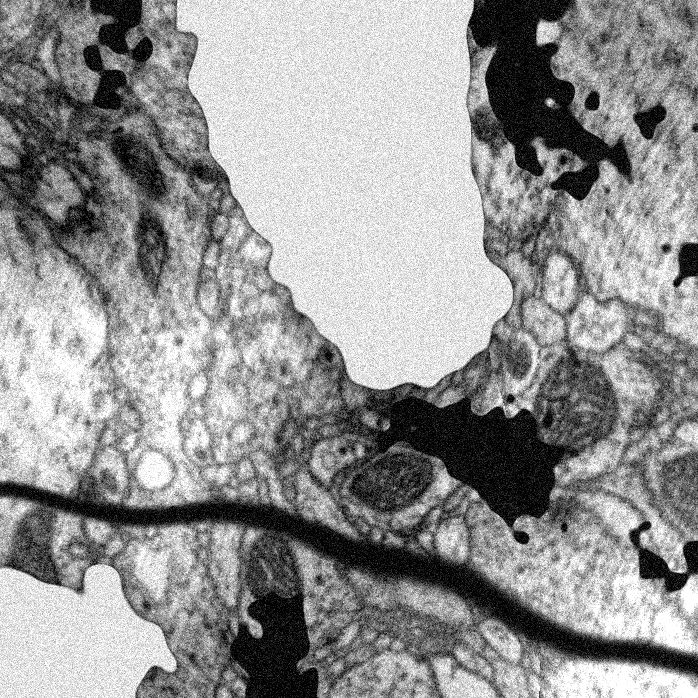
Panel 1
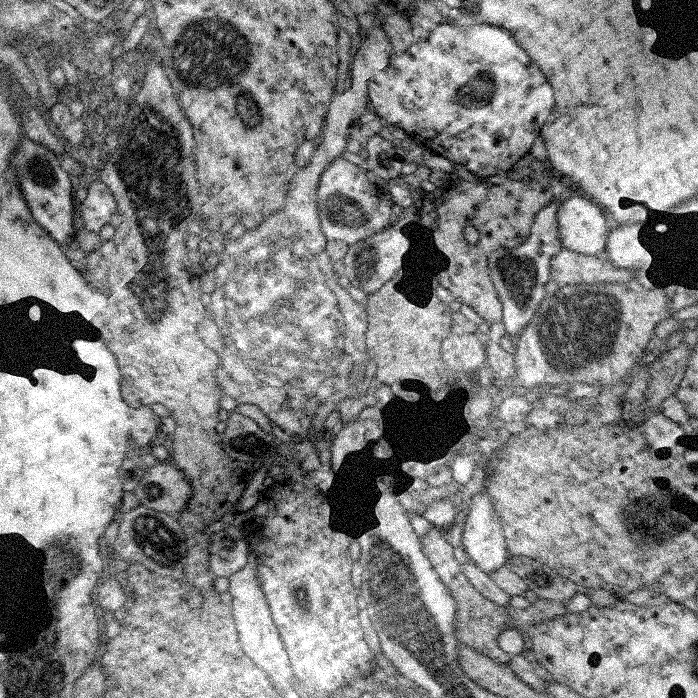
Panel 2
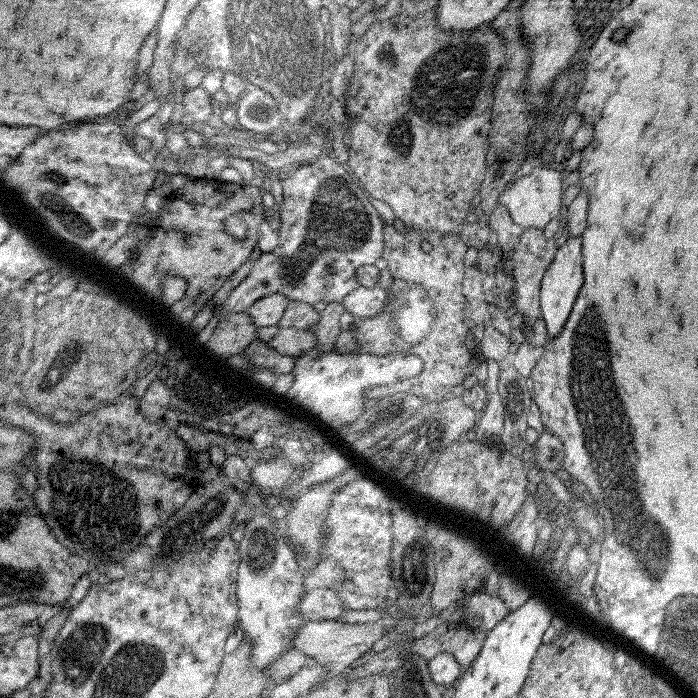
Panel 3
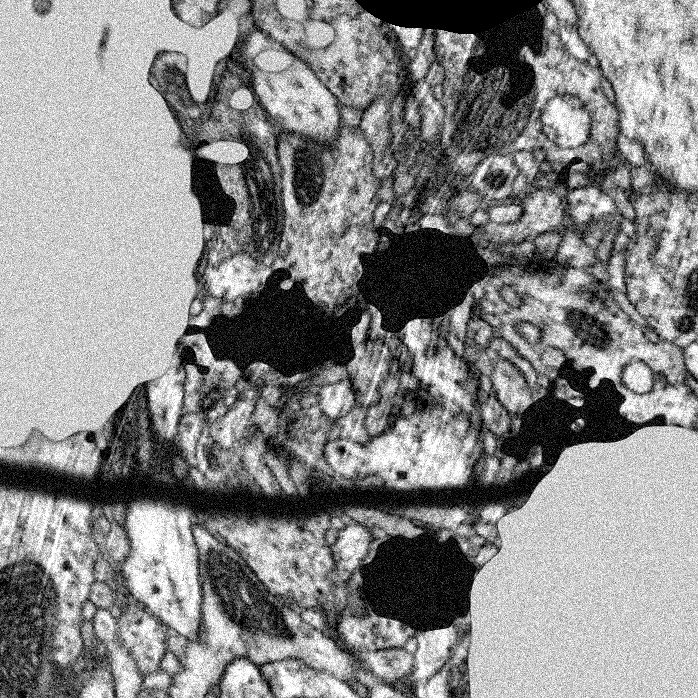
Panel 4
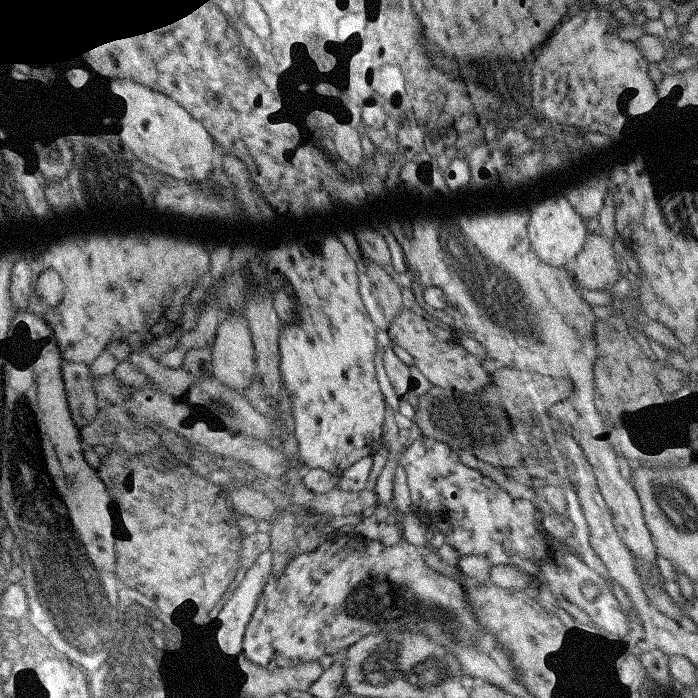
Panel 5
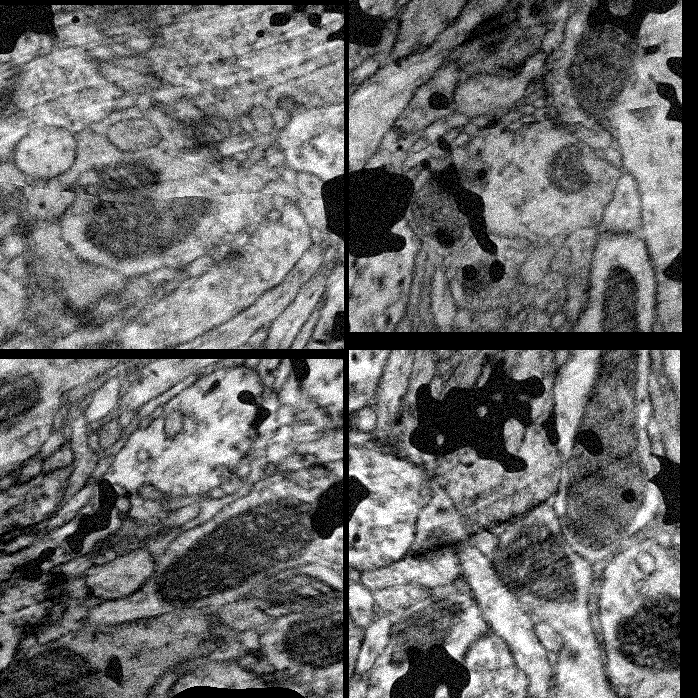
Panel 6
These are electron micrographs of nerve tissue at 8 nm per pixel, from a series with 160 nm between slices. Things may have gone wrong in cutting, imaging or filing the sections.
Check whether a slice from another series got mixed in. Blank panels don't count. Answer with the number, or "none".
none

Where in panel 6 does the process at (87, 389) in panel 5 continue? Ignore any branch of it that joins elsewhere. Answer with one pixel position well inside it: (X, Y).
(581, 243)

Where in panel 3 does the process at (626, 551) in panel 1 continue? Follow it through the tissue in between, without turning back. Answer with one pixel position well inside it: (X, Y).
(98, 489)

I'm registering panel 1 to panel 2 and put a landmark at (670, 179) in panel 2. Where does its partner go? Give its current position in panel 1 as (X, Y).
(652, 251)

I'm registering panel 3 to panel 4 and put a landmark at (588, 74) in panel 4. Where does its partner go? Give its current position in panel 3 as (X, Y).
(168, 7)

